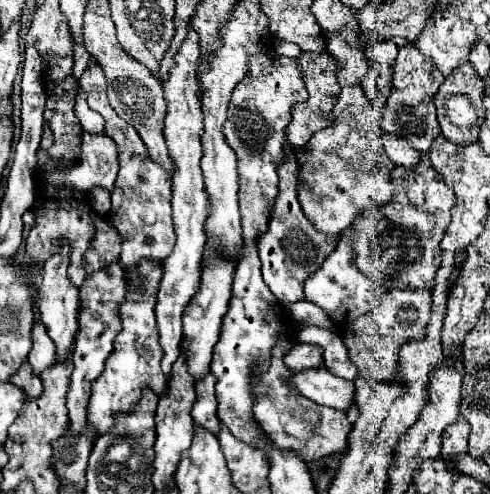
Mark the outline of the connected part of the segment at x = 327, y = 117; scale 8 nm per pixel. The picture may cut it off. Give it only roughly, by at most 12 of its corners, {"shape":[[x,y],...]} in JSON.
{"shape":[[302,53],[308,101],[292,111],[286,139],[304,147],[332,127],[340,95],[330,55]]}

